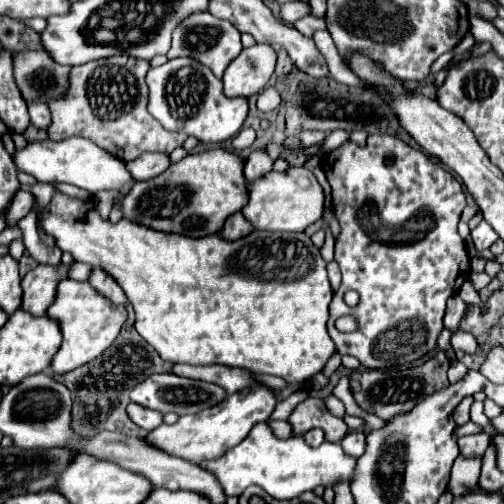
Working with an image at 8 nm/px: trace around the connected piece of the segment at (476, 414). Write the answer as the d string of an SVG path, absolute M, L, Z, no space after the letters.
M474 401L470 408L470 419L472 422L476 422L478 426L482 426L484 430L486 430L486 434L496 434L496 430L490 426L490 420L486 417L482 410L482 406L484 406L483 402Z

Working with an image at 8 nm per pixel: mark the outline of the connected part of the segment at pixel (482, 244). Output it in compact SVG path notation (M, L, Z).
M484 220L470 232L470 236L472 236L474 246L476 246L478 252L490 248L490 246L498 240L498 234L496 234L496 232L492 230L492 226L488 226L488 222L484 222Z

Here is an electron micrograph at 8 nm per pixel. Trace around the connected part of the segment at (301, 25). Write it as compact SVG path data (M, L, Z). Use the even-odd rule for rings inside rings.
M304 16L304 18L300 18L300 20L294 22L294 28L296 28L300 34L304 34L306 38L312 38L312 34L314 34L316 30L326 30L326 22L324 22L324 18Z

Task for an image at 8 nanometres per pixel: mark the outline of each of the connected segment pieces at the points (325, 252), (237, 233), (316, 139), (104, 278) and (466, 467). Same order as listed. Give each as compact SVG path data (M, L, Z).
M325 229L325 241L320 249L320 253L322 258L325 260L326 263L331 262L334 259L334 246L335 239L330 231L330 229Z
M238 212L238 214L232 214L232 218L226 220L220 236L226 238L226 240L238 240L238 238L248 236L250 232L254 232L254 226L244 218L242 212Z
M304 130L304 132L300 134L300 140L302 140L304 146L316 146L316 144L320 144L324 138L326 138L326 134L320 132L320 130Z
M92 268L88 280L90 280L90 284L92 284L96 290L100 290L100 294L104 294L106 298L110 298L112 302L116 302L116 304L126 304L126 296L124 296L122 288L118 286L118 282L116 282L110 274L106 274L102 268Z
M458 456L452 466L452 478L448 490L454 496L466 496L472 492L474 486L478 486L478 478L480 478L480 458Z

